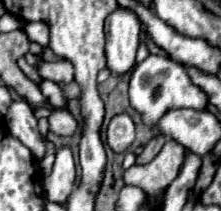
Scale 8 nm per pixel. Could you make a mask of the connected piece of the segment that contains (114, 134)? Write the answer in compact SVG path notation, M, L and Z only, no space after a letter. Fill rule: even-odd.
M117 114L107 126L107 144L113 152L125 154L135 140L135 124L129 114Z

